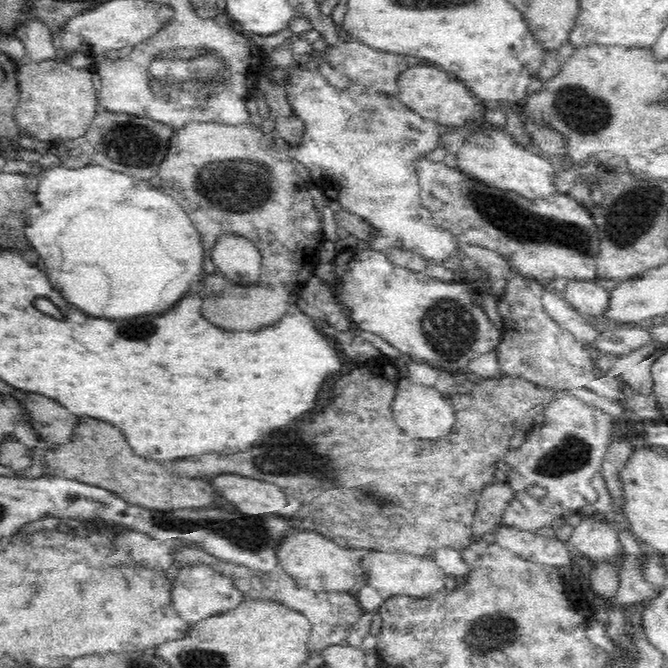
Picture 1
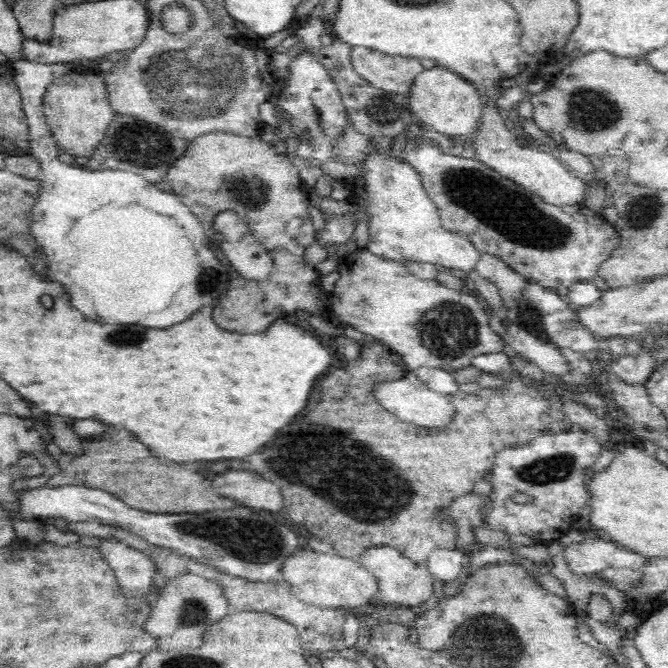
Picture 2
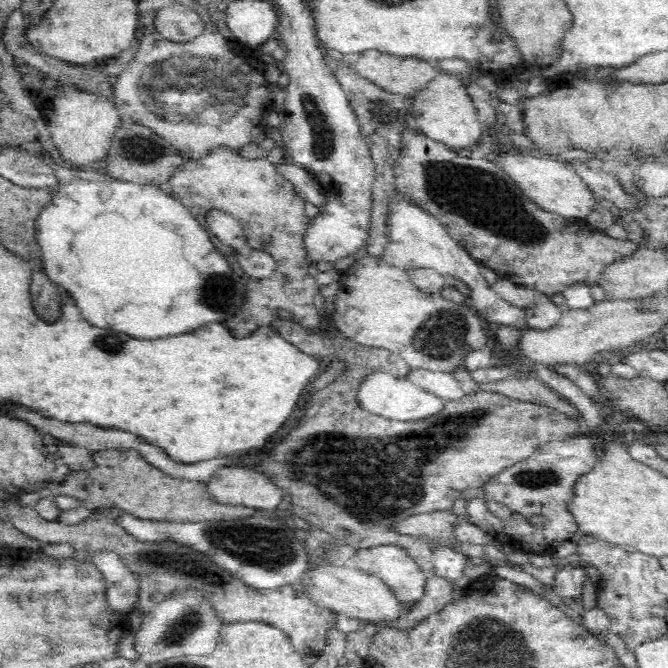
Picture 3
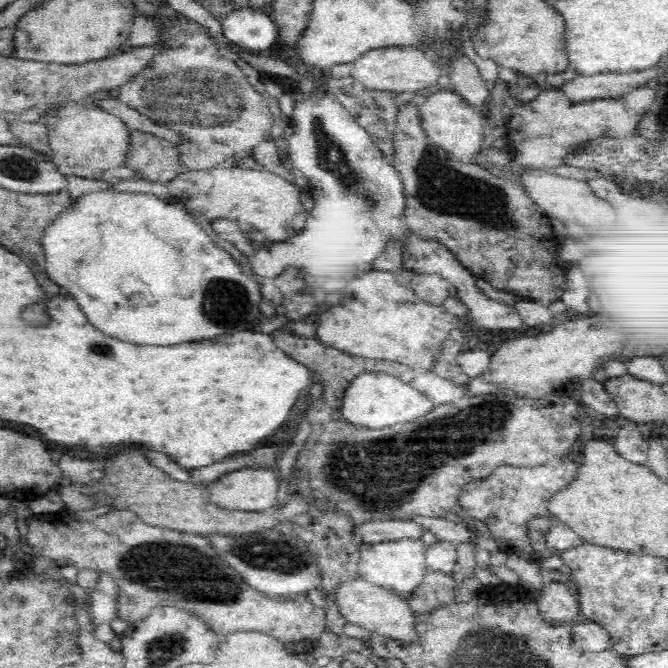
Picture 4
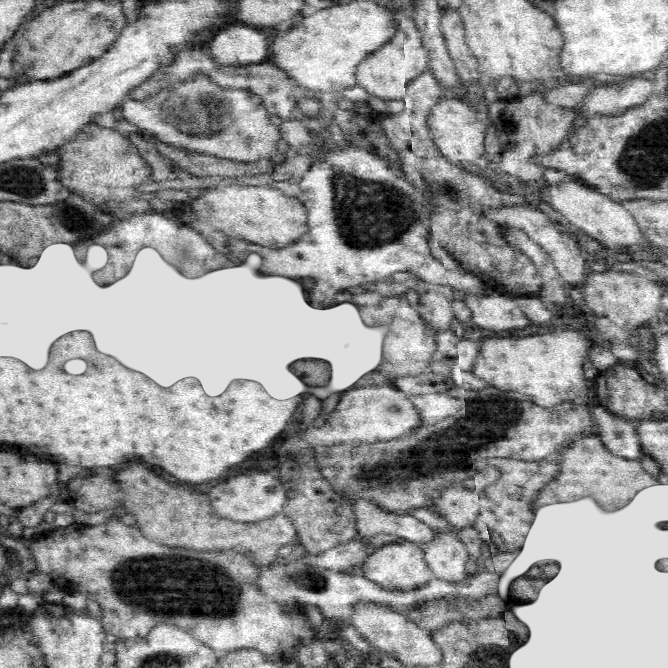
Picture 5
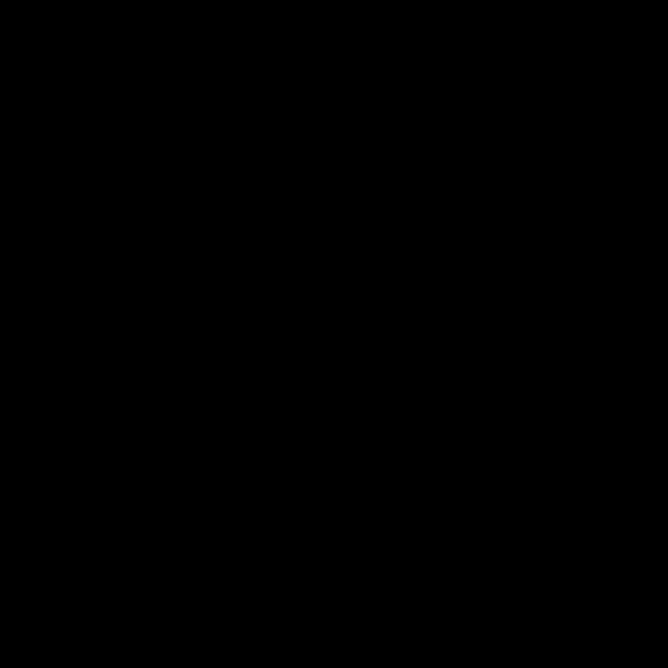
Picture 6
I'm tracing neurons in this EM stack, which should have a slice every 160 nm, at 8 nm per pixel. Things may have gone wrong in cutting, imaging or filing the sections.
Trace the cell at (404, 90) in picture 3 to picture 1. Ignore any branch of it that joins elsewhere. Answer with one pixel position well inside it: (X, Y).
(370, 68)

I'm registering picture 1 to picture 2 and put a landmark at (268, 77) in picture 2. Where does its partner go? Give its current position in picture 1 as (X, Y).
(261, 80)

